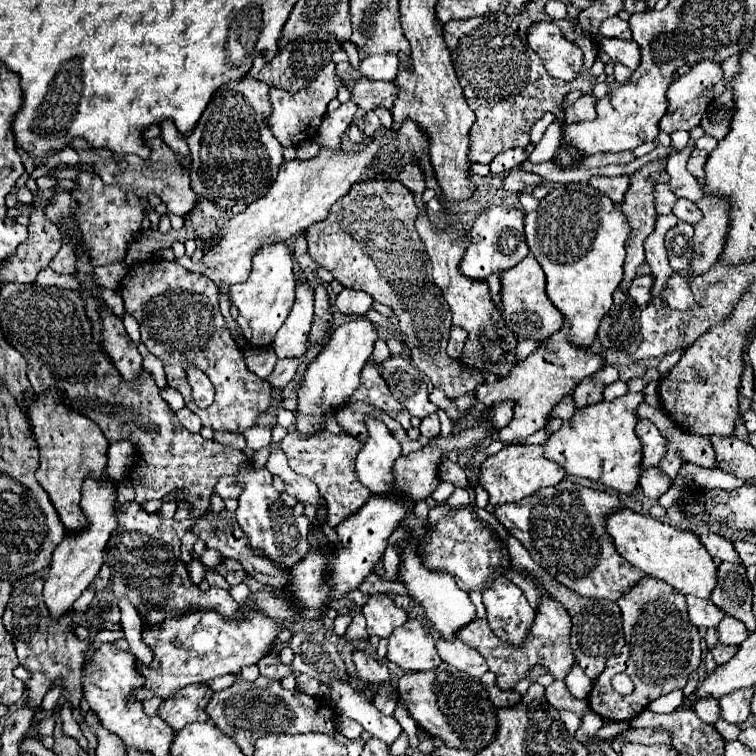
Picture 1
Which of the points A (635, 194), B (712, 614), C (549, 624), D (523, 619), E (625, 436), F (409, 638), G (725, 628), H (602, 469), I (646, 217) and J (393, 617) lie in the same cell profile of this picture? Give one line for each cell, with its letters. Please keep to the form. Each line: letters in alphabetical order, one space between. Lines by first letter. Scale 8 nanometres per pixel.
A I
B
C
D
E H
F
G
J

